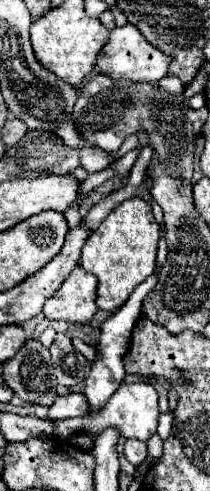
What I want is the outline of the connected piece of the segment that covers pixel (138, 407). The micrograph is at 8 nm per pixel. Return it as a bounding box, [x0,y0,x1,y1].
[55,382,159,442]

